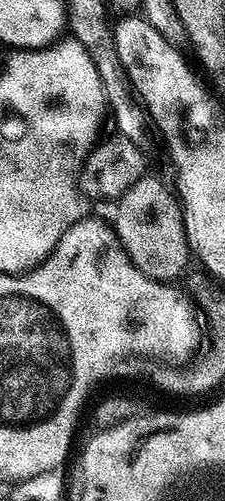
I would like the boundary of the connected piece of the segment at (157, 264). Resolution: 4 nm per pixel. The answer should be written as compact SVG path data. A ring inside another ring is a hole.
M146 176L135 180L135 184L131 184L131 188L127 188L127 192L123 192L123 196L116 199L115 206L117 211L114 212L113 218L111 217L111 225L135 268L139 268L139 272L143 272L148 278L154 278L157 282L169 284L177 280L173 278L184 272L189 258L191 262L189 241L185 235L185 215L178 195L172 189L169 191L159 179Z

